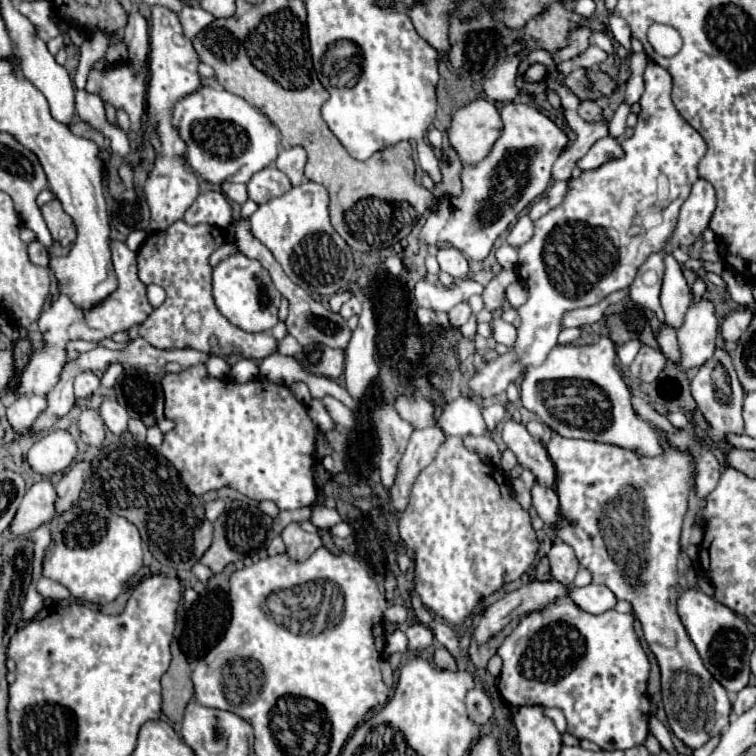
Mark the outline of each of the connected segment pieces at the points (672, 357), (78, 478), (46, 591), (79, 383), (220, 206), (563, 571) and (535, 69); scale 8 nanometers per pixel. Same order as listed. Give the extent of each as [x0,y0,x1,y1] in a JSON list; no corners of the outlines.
[[657,325,681,367],[55,461,89,517],[37,577,71,599],[75,373,99,397],[183,191,233,227],[547,539,579,585],[525,63,547,83]]

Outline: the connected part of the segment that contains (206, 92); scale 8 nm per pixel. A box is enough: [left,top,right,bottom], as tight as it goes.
[173,87,279,185]

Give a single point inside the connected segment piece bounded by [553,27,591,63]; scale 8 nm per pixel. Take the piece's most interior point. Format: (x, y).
(579, 39)

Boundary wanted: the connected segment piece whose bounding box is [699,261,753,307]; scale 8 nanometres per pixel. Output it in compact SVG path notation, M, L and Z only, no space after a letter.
M699 261L701 267L705 267L707 271L713 271L717 275L721 275L727 283L727 291L731 295L731 299L741 305L741 307L749 307L753 305L753 295L751 295L751 287L753 285L749 279L741 277L741 275L733 275L731 271L725 269L725 263L723 261L717 261L717 263L707 263L707 261Z

